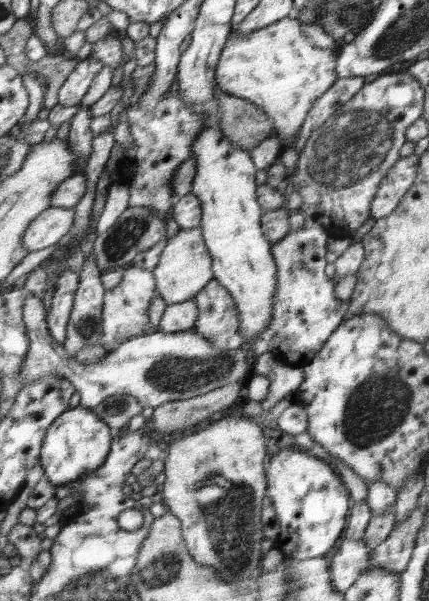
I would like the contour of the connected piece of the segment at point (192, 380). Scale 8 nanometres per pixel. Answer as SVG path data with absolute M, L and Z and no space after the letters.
M28 290L24 293L24 320L28 327L30 348L22 373L17 381L25 385L46 375L68 378L80 394L82 409L94 409L114 394L133 395L143 408L158 408L170 401L180 401L204 395L219 387L242 382L253 363L251 353L240 348L218 349L213 343L193 329L176 333L154 333L133 337L120 347L109 351L100 361L84 365L65 352L64 345L49 333L46 307L42 299Z

